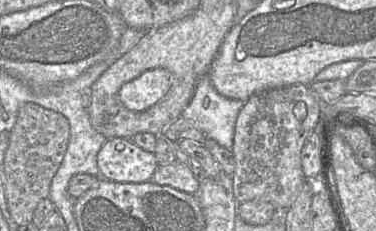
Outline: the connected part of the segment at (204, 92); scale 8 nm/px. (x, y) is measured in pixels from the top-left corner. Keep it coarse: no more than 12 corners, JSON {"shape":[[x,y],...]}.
{"shape":[[202,77],[181,117],[232,149],[245,101]]}

